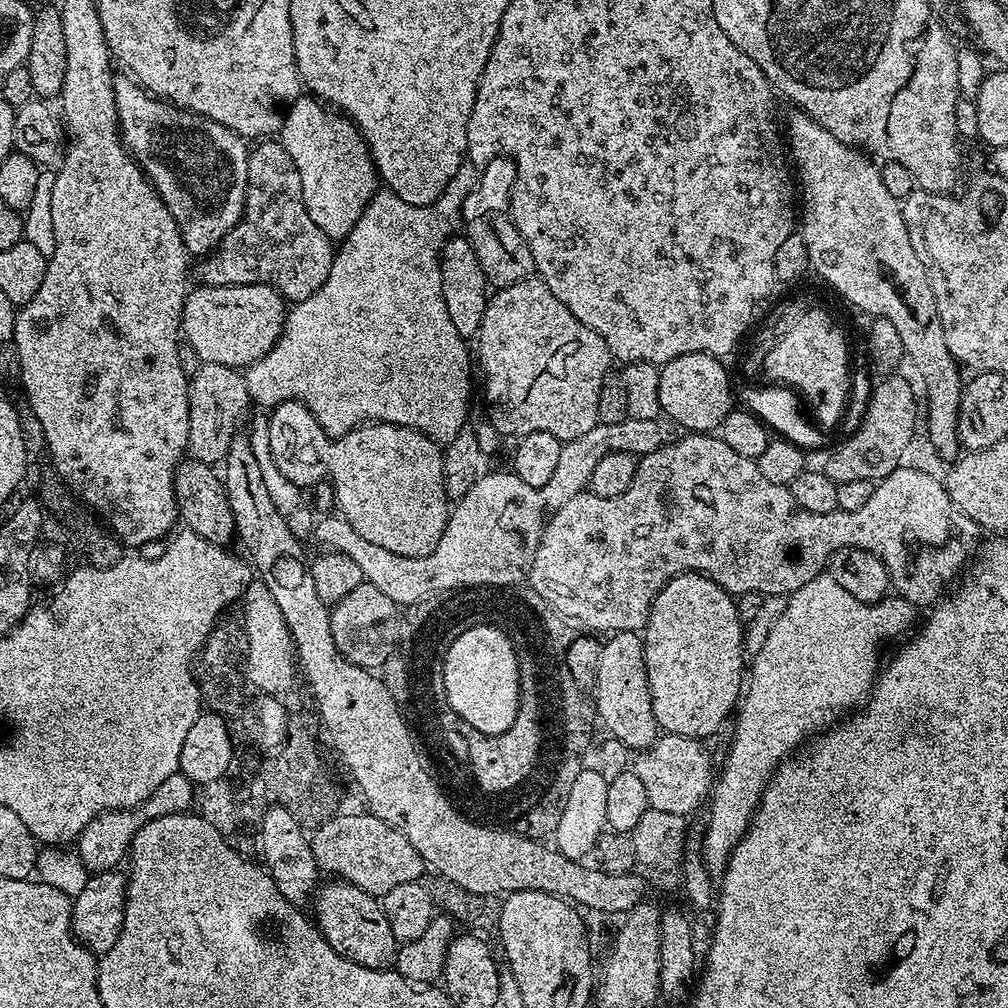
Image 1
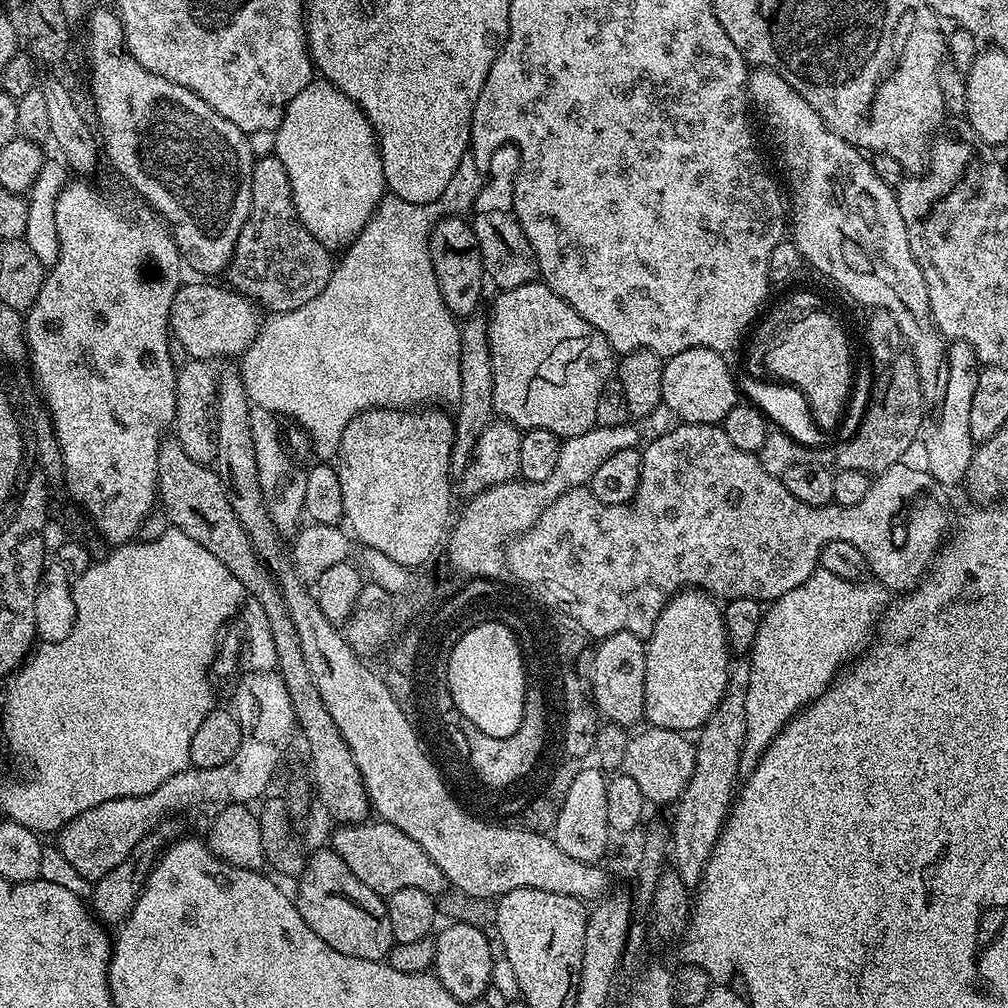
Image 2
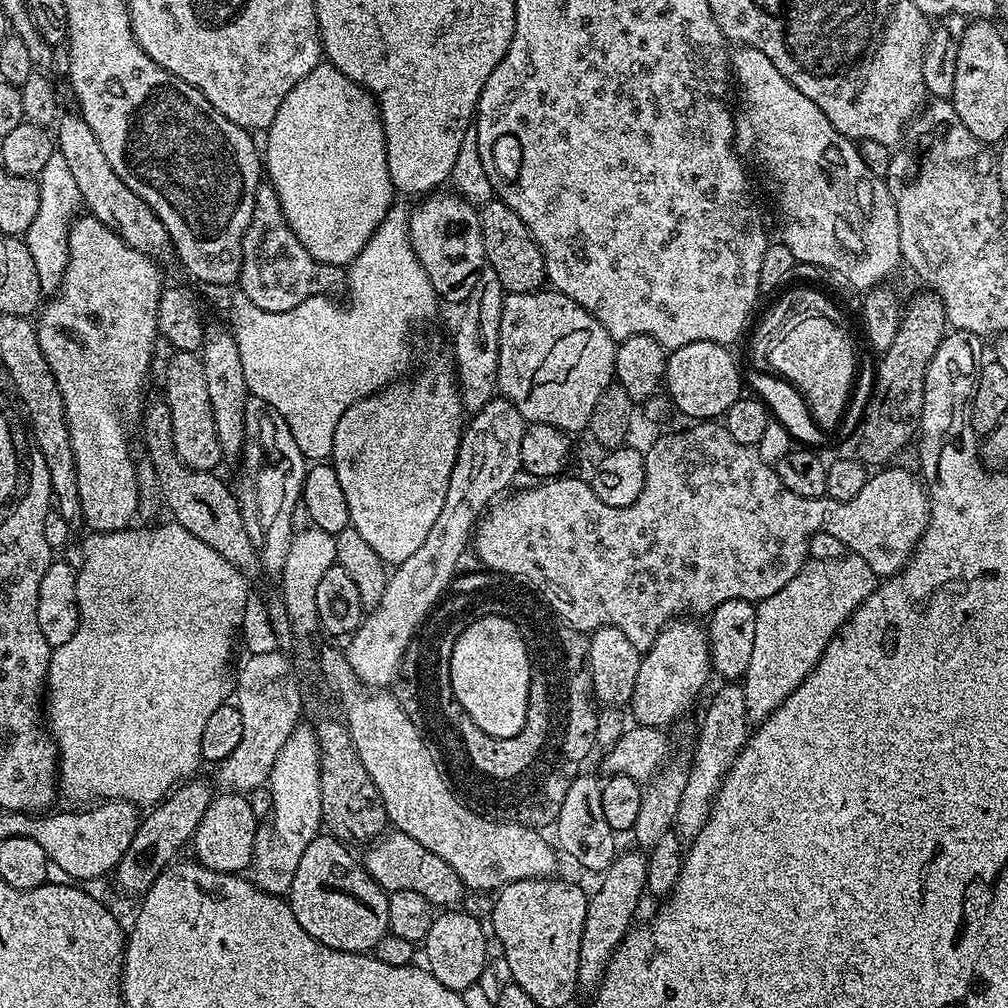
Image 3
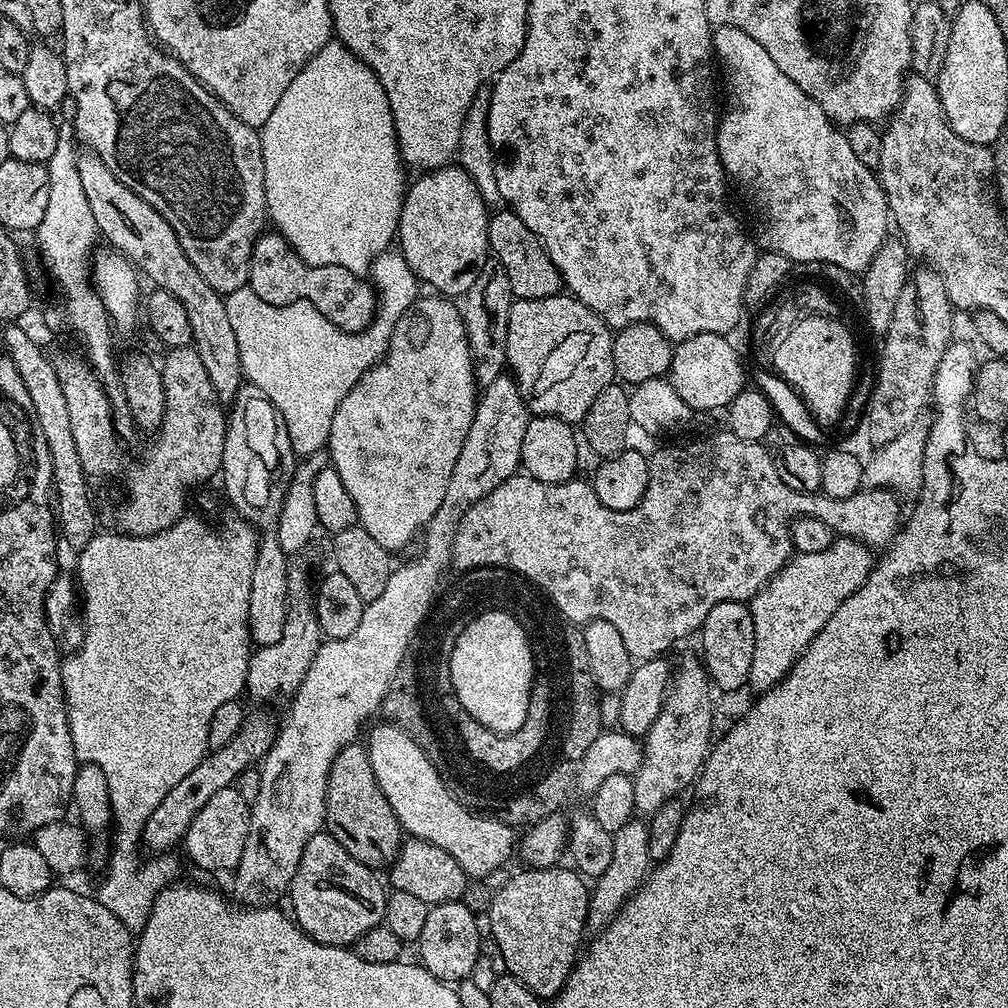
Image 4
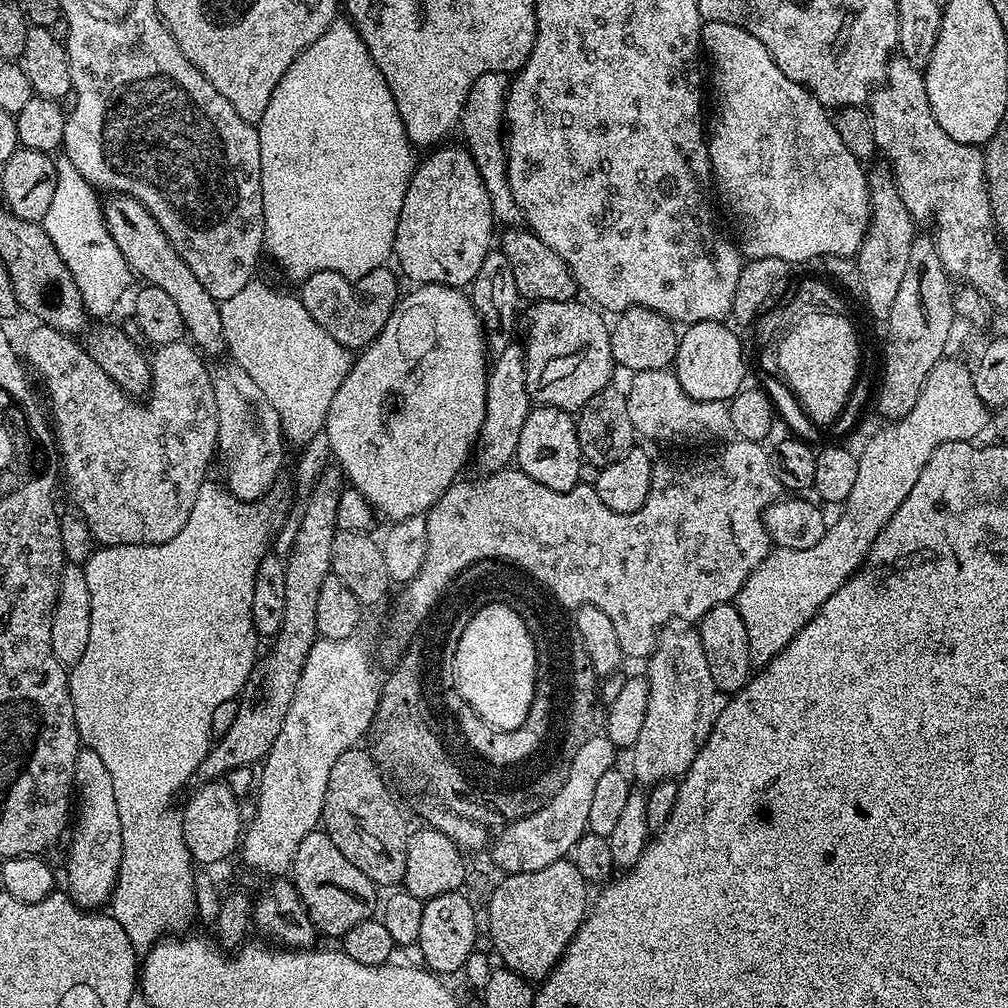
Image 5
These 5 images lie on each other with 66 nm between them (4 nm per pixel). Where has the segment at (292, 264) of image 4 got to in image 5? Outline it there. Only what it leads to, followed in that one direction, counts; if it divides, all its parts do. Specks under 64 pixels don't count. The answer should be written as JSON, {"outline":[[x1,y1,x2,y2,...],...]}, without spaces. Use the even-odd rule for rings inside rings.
{"outline":[[381,266,353,282,337,272,322,270,303,280,299,285,298,299,330,338,349,350,363,350,376,339,382,326,386,326,386,318,390,318,402,295,402,287,396,281,397,273,393,272,388,266]]}

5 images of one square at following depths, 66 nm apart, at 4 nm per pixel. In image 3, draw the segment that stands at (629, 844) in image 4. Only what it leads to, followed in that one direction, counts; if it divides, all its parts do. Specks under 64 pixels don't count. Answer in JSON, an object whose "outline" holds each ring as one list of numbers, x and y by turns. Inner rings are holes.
{"outline":[[643,851,624,852,613,859,612,864,599,877,600,885,588,898,586,922,582,930,580,965,578,966,579,987,595,989,608,969,616,947,633,927,632,919,640,908,640,895,645,895,648,886,648,858]]}

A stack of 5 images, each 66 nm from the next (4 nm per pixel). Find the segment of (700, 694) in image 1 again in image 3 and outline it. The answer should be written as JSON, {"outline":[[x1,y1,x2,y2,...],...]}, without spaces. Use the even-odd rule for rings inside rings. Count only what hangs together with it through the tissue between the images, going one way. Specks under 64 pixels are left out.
{"outline":[[695,619,673,620,668,627,660,631,647,652,641,655,638,679,634,681,634,694,630,701,631,719,641,728,667,729,667,724,674,723,708,684,708,676,710,677,712,672,708,634,701,625,699,628,692,620]]}

